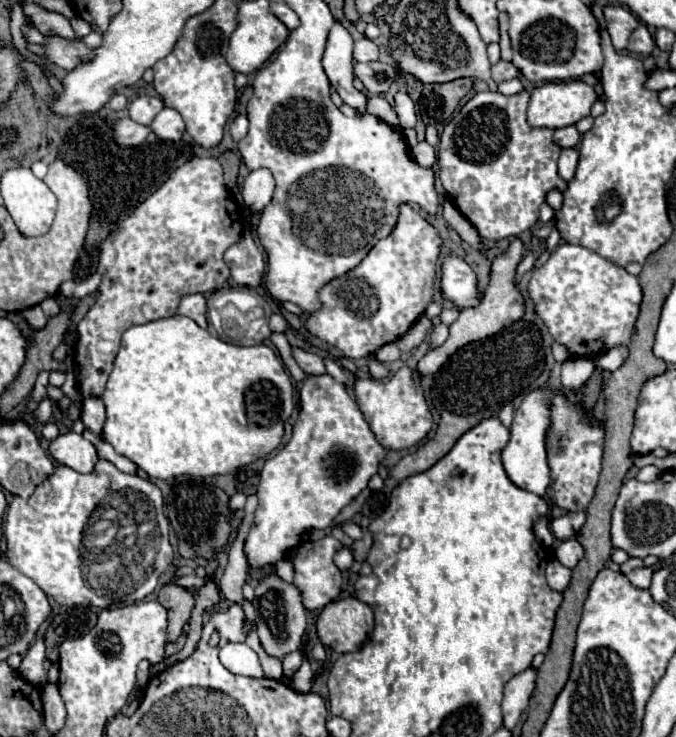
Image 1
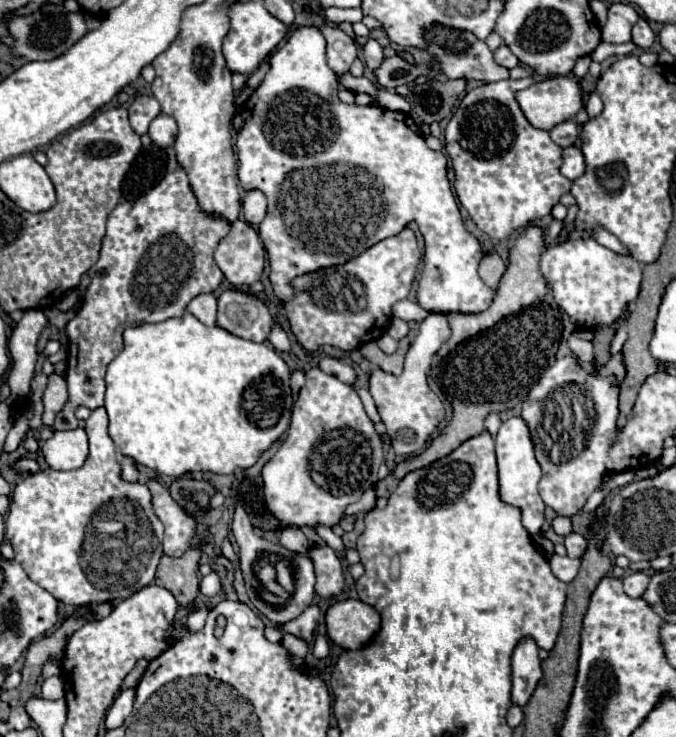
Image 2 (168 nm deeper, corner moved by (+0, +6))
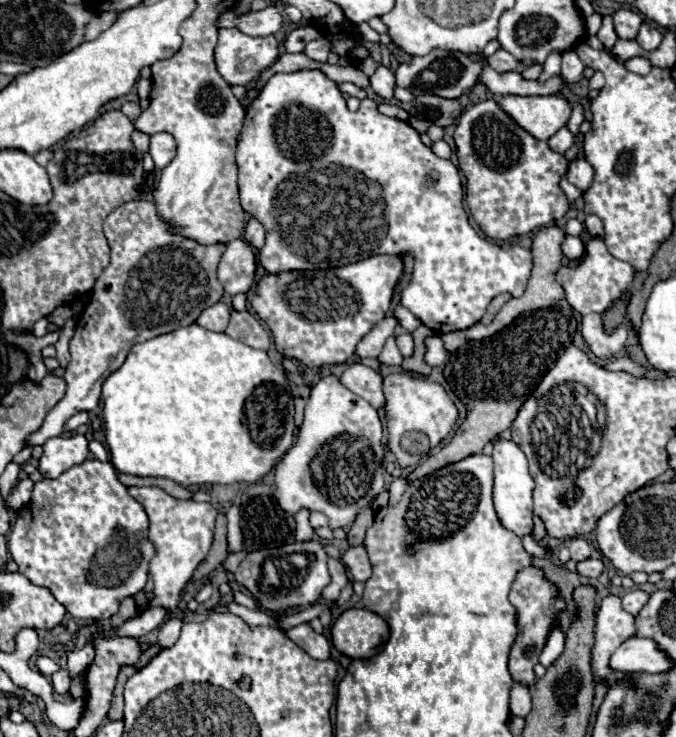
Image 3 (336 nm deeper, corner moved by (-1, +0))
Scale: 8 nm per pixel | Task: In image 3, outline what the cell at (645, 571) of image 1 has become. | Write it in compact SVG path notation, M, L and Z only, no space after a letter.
M636 588L636 590L630 590L630 592L624 594L622 606L624 606L626 612L630 612L630 614L636 616L636 614L640 612L640 608L648 602L648 598L650 598L650 596L648 596L644 590L638 590L638 588Z

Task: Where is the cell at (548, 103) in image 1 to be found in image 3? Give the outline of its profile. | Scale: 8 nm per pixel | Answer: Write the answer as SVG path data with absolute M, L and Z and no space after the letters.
M502 96L500 106L534 138L548 140L566 126L572 104L560 96Z

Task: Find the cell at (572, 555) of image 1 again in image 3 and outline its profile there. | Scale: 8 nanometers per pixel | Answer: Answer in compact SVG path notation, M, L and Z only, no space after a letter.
M572 538L568 542L568 550L570 550L570 558L572 562L580 562L580 560L586 560L590 558L592 554L592 546L586 538Z

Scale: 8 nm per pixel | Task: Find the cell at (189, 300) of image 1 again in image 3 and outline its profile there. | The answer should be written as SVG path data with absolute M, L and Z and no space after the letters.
M216 302L214 306L202 310L202 314L198 316L198 324L206 330L212 330L212 332L222 332L228 324L228 318L230 318L230 306L222 304L222 302Z

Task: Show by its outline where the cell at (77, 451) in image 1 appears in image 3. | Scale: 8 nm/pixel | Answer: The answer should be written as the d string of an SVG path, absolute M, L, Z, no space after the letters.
M84 434L58 436L44 442L44 454L38 470L44 478L56 478L68 468L82 464L88 458L88 440Z

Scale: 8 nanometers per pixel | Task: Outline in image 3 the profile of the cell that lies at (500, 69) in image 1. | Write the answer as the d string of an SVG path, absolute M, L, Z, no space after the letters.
M500 48L496 54L492 54L492 56L488 58L488 64L490 64L496 72L512 72L512 70L516 70L518 60L516 60L510 52L506 52L506 50Z

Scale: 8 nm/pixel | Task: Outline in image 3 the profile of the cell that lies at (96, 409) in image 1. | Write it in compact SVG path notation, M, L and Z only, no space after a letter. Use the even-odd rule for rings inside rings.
M96 458L70 468L54 480L42 478L34 484L30 502L18 510L8 538L8 550L20 574L32 584L48 588L74 618L82 620L108 618L118 610L120 600L142 592L148 580L150 560L156 554L154 544L148 540L148 516L142 504L128 494L114 466ZM136 536L140 536L144 556L138 550ZM104 544L108 546L104 548ZM92 552L96 554L92 556ZM126 562L136 562L136 572L132 572L132 576L126 572Z

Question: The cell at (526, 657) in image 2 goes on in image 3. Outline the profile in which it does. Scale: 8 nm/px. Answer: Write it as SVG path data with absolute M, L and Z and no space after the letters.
M536 566L532 568L524 568L518 572L512 590L510 590L510 602L514 604L516 612L518 612L518 638L512 646L510 652L510 674L514 678L514 682L522 682L526 686L532 686L536 682L536 674L534 674L534 666L538 664L538 656L546 644L546 636L550 632L550 626L554 622L554 618L560 614L560 610L564 608L564 602L560 598L556 598L556 586L552 586L542 570L538 570Z

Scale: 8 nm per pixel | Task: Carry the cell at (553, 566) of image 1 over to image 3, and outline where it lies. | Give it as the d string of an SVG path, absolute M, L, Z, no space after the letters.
M588 558L588 560L582 560L582 562L576 564L578 574L580 574L580 576L588 576L588 578L596 578L596 576L600 576L602 568L604 568L602 560L594 560L594 558Z

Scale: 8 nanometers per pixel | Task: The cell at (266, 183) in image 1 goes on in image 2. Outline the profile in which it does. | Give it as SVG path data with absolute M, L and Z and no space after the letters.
M259 190L247 192L243 200L243 220L249 222L251 226L259 226L261 220L265 218L265 210L267 210L267 198L263 196L263 192Z

